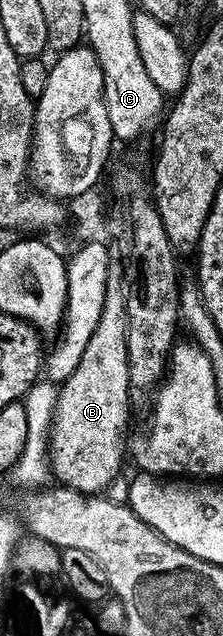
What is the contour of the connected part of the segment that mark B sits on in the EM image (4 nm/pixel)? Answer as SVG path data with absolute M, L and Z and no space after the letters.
M112 271L106 287L105 306L102 307L101 319L94 328L78 367L63 384L56 395L56 408L52 411L52 427L48 431L48 448L46 460L49 470L65 488L91 493L103 492L117 475L120 469L120 428L128 421L128 324L124 310L126 286L123 276Z

